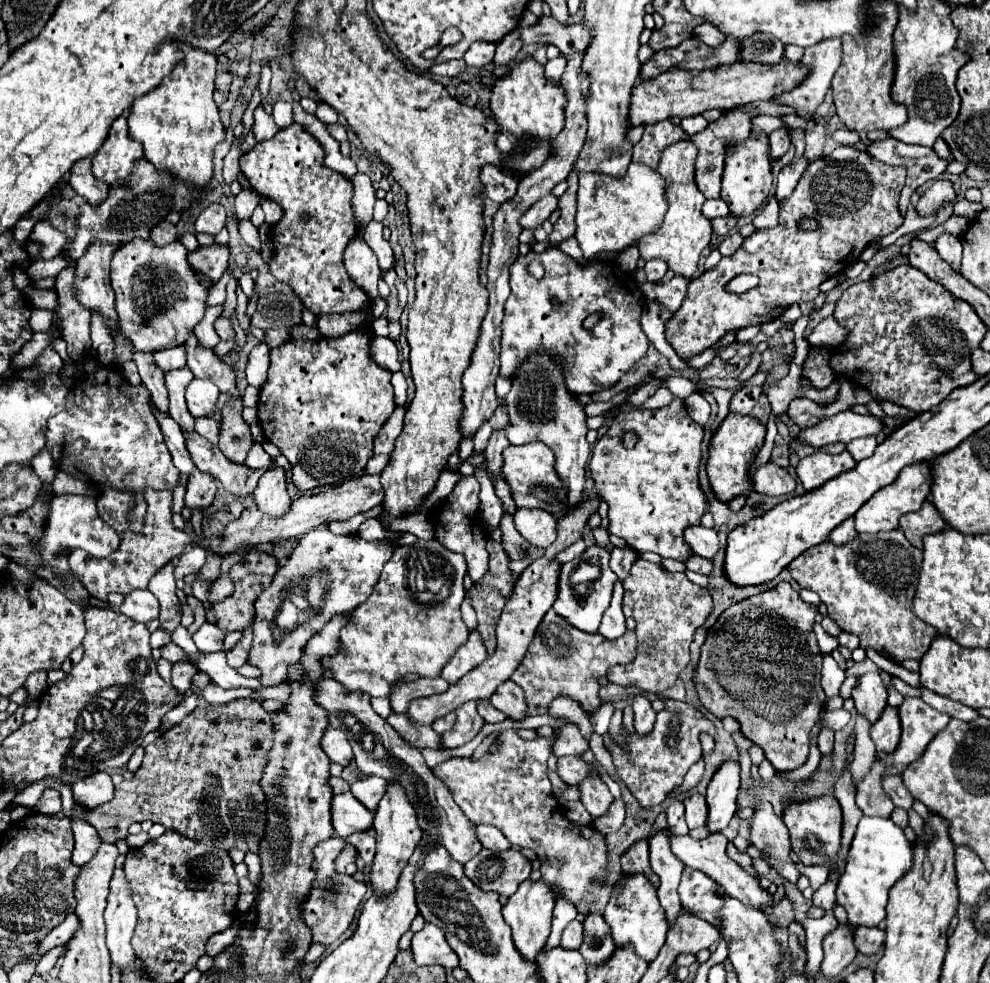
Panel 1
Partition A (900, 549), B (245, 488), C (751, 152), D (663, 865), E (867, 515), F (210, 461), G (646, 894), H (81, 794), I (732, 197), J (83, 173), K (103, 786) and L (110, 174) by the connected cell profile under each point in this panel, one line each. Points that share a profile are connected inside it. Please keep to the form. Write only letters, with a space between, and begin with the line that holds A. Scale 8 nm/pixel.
A
B F
C I
D
E
G
H K
J
L

